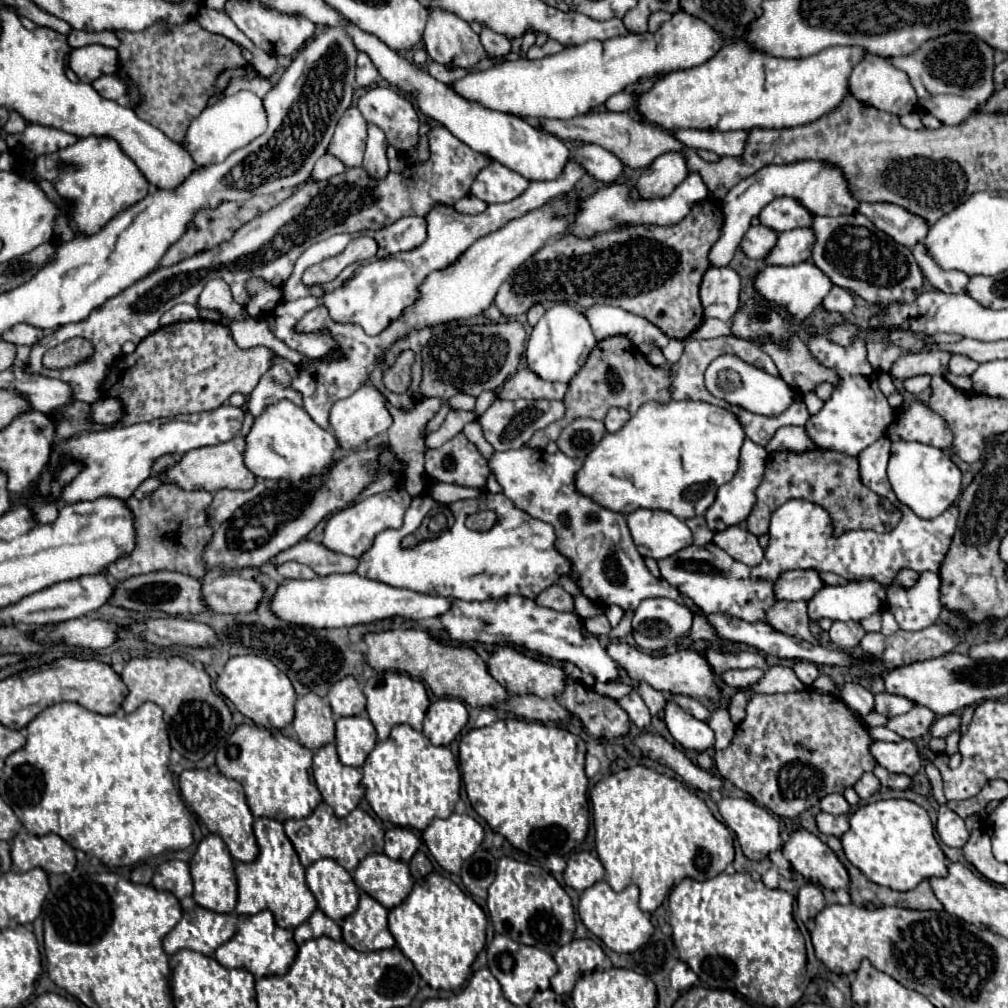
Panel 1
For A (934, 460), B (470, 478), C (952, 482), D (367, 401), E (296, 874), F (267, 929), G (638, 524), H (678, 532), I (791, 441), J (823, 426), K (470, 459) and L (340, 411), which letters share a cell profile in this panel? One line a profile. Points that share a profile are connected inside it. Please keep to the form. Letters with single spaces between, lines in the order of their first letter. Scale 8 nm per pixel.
A C
B K
D L
E
F
G H
I
J

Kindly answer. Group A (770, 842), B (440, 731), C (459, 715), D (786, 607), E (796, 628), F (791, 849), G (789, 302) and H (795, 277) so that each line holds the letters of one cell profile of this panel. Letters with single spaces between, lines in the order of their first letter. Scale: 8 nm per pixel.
A
B C
D E
F
G H

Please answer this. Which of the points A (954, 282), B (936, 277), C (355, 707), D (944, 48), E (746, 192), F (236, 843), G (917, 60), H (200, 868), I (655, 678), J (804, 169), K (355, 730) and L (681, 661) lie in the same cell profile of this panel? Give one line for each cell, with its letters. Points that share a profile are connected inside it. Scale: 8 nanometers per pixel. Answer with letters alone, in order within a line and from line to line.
A B
C
D G
E J
F
H
I L
K

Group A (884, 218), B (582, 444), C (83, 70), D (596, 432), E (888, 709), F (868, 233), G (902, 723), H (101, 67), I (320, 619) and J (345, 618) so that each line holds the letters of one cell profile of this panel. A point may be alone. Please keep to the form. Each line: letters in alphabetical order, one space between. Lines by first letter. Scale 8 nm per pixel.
A
B D
C H
E
F
G
I J

